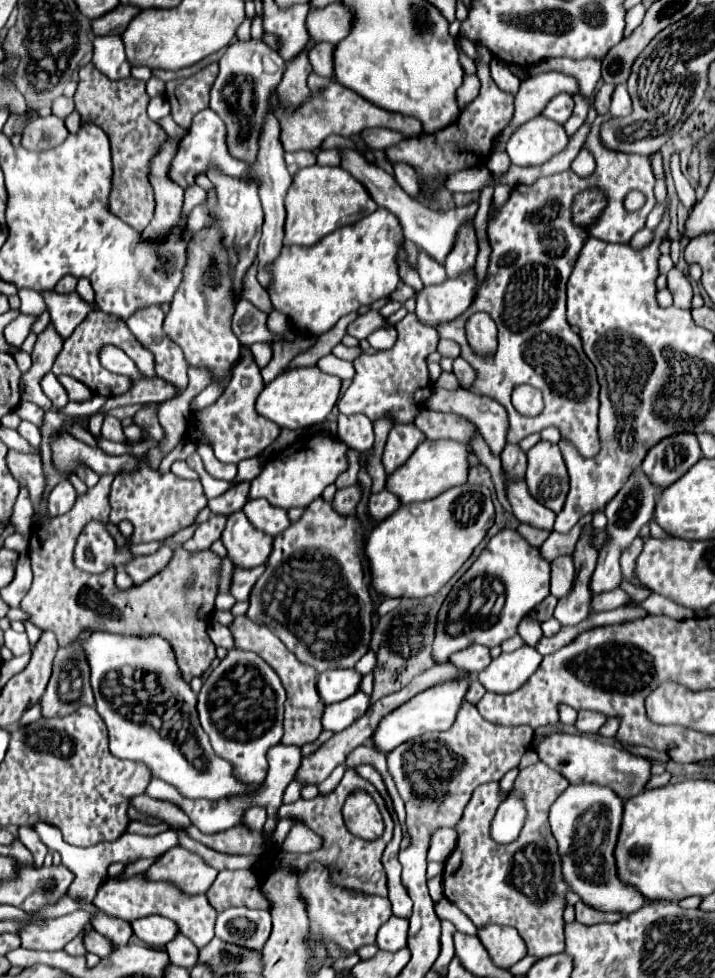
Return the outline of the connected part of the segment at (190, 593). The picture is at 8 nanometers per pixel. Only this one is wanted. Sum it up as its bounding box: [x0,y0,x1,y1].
[21,474,221,682]

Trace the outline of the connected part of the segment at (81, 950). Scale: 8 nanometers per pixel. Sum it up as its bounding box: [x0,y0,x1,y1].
[65,926,91,956]

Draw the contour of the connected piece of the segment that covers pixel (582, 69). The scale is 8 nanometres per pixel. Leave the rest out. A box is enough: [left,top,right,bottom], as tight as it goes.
[529,58,601,96]

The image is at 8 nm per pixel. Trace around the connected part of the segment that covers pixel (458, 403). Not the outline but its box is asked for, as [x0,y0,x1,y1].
[429,372,509,456]

